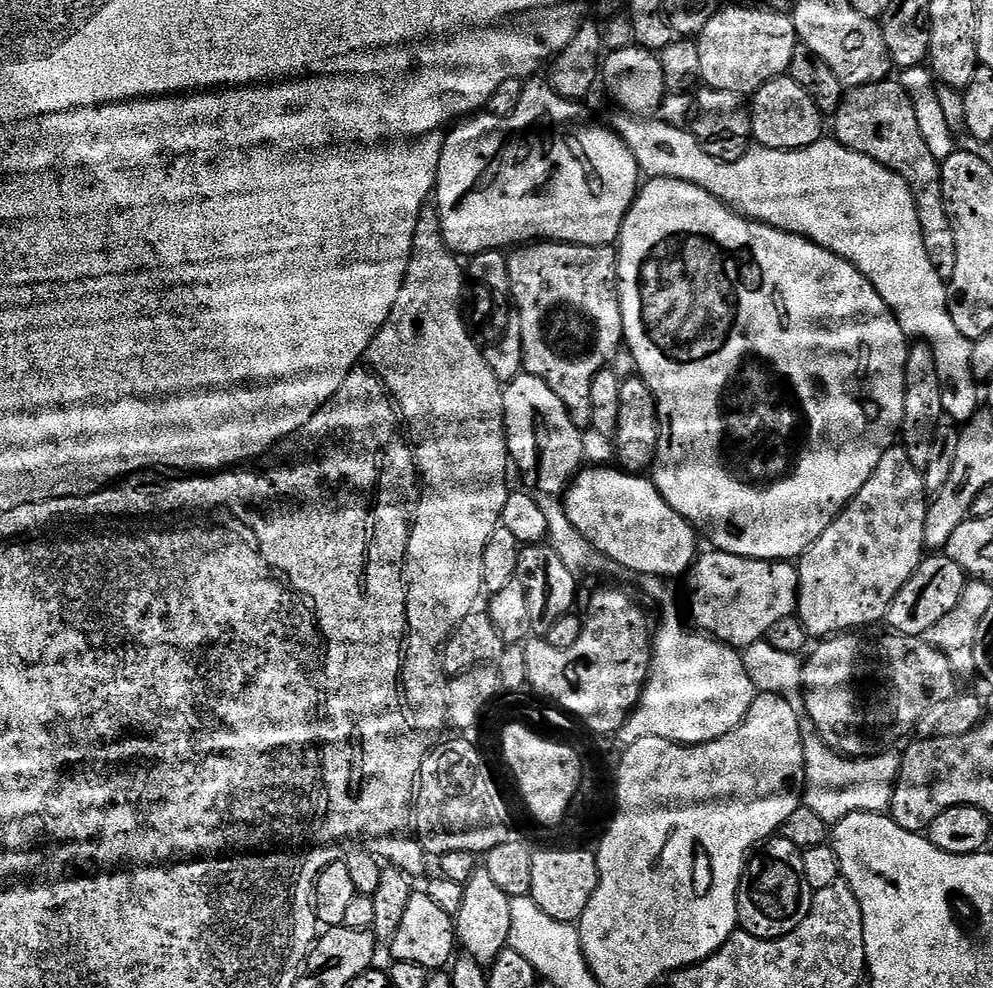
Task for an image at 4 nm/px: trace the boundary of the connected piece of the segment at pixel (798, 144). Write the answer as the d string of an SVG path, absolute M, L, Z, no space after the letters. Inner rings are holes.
M787 74L776 76L762 85L751 97L750 111L752 138L761 148L796 152L800 148L816 144L826 132L825 117L818 110L818 106L814 106L810 94L806 94L806 90L802 90L802 86L798 86L798 82L794 82Z

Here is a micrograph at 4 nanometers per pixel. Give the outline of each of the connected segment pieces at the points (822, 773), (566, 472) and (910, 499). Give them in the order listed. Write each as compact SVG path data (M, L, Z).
M808 722L801 723L800 737L804 743L803 807L812 810L828 826L834 826L855 812L884 814L891 809L892 791L896 788L896 779L900 773L899 751L881 751L863 758L841 756L825 746L823 739L816 735L816 729Z
M522 372L503 389L504 429L507 434L508 455L529 491L537 495L561 495L583 463L581 429L573 424L564 404L546 382Z
M902 446L887 448L882 454L878 466L874 466L874 474L870 474L870 478L866 478L866 486L862 486L862 490L858 490L856 497L840 511L838 518L834 518L834 522L830 522L830 526L826 526L826 534L822 534L822 538L818 538L818 542L814 542L814 546L810 546L804 551L803 556L799 557L798 571L800 581L798 582L798 590L796 591L795 615L802 622L804 629L808 631L809 637L827 638L841 634L852 634L857 630L862 630L858 628L864 628L867 624L876 624L879 620L881 623L887 617L888 607L894 602L898 590L902 590L902 586L906 586L906 582L910 582L914 570L918 570L920 561L925 559L924 535L926 534L926 518L928 517L929 503L930 497L924 491L923 471L917 469L910 462L910 454L908 451Z

